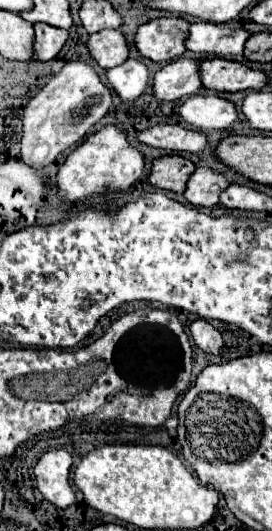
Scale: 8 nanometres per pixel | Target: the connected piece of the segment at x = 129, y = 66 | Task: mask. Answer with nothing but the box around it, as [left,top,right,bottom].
[108,58,148,100]

